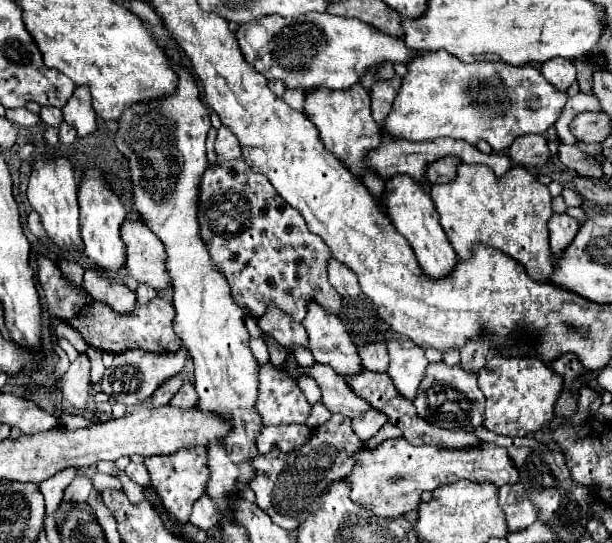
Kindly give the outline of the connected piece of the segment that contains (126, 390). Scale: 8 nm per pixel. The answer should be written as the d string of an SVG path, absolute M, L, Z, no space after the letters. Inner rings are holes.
M129 349L129 351L121 351L115 355L113 365L105 371L103 379L101 379L101 389L113 397L117 393L117 397L127 397L125 401L129 405L135 403L143 403L145 399L151 397L151 393L165 383L167 379L175 377L177 373L181 373L185 361L187 361L187 351L175 351L175 353L151 353L151 351L143 351L143 349ZM117 383L117 385L115 385Z

